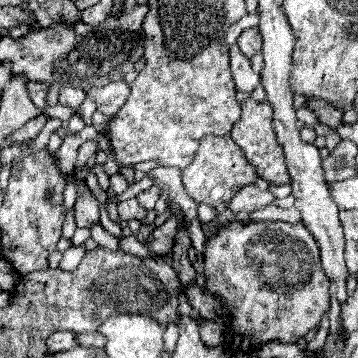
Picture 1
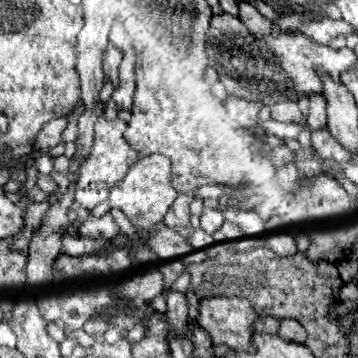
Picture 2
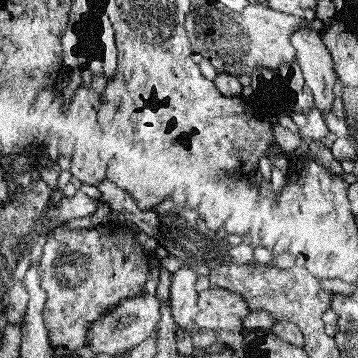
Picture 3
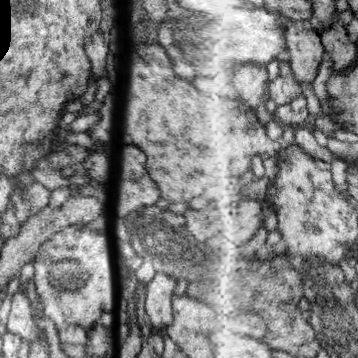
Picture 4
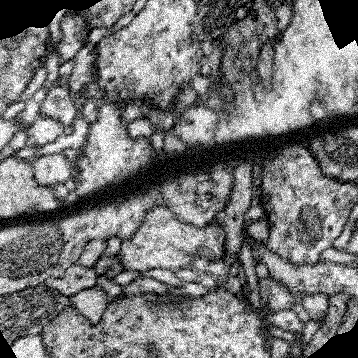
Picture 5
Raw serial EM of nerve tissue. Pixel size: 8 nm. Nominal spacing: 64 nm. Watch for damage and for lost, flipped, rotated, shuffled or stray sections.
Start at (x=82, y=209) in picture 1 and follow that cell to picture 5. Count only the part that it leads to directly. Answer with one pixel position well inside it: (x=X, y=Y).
(x=200, y=123)

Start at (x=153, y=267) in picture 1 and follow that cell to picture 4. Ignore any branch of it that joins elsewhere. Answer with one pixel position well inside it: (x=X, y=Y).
(x=264, y=286)

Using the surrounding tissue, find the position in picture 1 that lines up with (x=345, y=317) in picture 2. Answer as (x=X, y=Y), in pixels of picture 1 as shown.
(x=11, y=322)

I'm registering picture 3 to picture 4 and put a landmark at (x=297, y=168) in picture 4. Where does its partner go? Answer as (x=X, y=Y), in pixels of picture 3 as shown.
(x=311, y=183)

